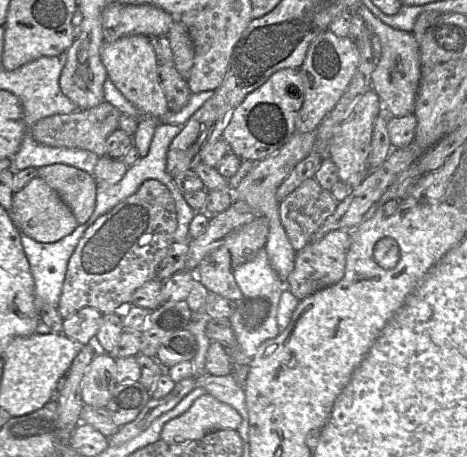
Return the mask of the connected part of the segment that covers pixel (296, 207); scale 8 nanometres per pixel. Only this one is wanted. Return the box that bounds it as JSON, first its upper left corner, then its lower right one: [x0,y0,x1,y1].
[279,178,337,252]

